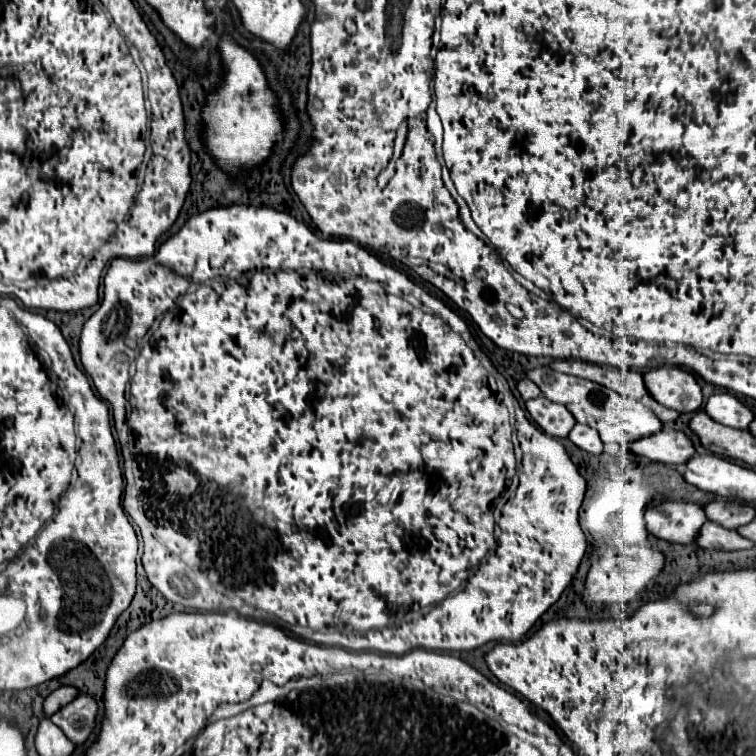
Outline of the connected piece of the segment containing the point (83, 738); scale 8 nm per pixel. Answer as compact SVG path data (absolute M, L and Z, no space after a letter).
M81 694L59 712L55 712L51 716L51 722L57 724L69 740L73 740L75 744L83 744L89 740L93 728L97 726L97 712L97 700L89 694Z

